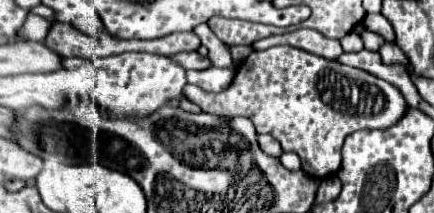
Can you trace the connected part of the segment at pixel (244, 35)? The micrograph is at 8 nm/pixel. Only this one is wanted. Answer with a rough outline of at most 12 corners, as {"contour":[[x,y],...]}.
{"contour":[[216,19],[207,22],[226,45],[252,45],[284,33],[270,25]]}

